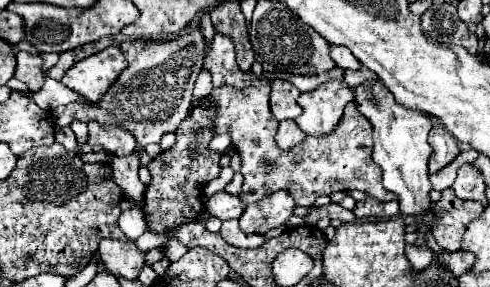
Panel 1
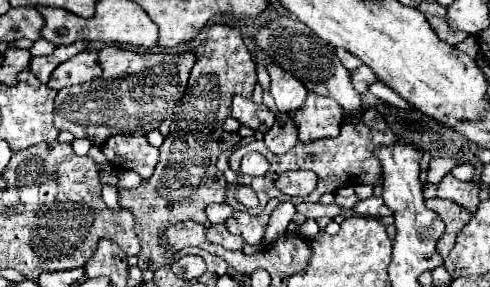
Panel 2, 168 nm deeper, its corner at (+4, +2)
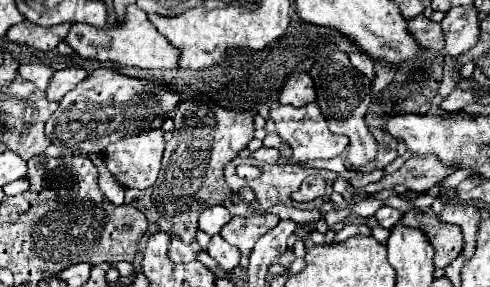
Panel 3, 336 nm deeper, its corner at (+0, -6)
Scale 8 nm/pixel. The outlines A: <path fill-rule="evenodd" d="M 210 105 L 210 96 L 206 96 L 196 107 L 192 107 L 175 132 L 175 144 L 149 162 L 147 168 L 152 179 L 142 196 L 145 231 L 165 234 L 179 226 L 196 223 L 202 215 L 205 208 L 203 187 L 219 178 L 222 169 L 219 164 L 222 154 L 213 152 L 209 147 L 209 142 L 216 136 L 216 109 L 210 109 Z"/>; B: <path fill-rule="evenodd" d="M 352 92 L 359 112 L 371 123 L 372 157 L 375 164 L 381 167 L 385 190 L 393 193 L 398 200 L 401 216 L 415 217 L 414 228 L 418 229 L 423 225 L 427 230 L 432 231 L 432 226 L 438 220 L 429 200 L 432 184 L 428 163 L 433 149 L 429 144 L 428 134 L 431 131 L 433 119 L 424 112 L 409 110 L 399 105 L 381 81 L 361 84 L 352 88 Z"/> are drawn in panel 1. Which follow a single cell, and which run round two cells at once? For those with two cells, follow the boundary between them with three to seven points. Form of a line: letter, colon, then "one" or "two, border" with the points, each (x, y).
A: one
B: one

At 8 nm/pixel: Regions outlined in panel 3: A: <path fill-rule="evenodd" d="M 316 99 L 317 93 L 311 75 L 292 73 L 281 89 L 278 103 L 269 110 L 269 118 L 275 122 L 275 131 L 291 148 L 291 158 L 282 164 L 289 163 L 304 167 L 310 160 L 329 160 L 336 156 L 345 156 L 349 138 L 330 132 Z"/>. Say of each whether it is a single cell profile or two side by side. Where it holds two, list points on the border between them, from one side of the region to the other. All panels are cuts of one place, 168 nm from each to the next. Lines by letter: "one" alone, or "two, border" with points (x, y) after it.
A: two, border (315, 102), (311, 101), (299, 106), (287, 103), (277, 104)

